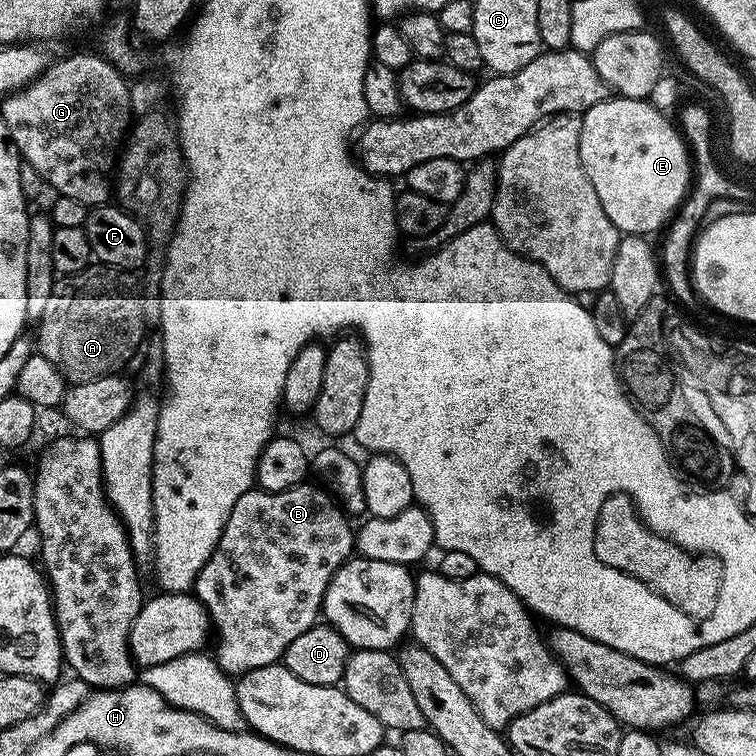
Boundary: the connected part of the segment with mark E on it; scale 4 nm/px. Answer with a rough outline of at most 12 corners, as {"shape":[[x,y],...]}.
{"shape":[[618,95],[579,120],[580,165],[621,234],[663,229],[694,176],[677,125]]}

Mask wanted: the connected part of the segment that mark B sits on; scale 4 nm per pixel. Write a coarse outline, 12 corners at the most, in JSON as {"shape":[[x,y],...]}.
{"shape":[[256,486],[196,575],[229,677],[317,627],[354,528]]}

